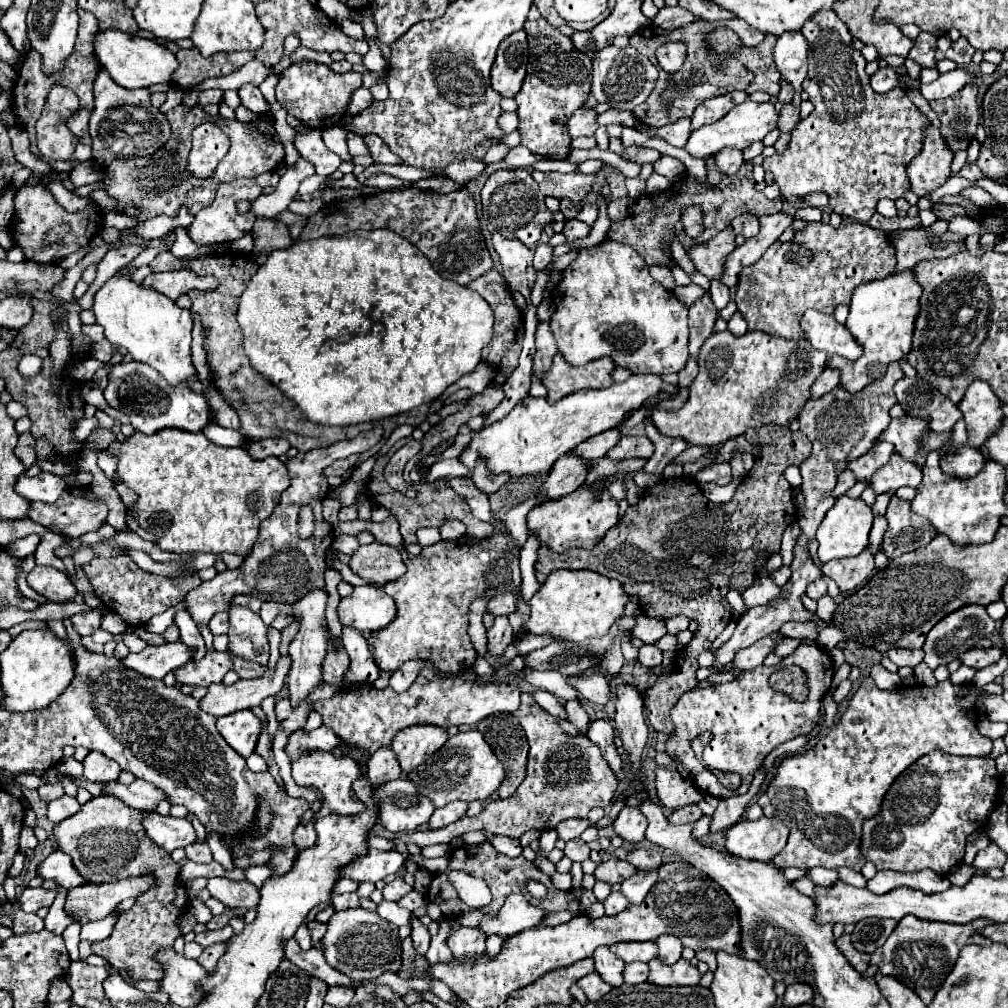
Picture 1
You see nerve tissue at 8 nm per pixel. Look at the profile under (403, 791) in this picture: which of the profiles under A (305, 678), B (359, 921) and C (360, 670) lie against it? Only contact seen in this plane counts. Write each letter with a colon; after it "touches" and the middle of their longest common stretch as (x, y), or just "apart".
A: apart
B: apart
C: apart

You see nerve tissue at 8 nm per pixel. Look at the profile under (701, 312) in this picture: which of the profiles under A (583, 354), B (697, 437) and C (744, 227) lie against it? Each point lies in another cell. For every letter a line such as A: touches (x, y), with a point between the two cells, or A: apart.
A: touches (688, 332)
B: touches (703, 343)
C: apart

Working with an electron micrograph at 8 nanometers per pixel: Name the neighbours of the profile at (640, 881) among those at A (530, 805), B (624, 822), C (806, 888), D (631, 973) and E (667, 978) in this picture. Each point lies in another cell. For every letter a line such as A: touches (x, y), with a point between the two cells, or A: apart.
A: apart
B: apart
C: apart
D: apart
E: apart

